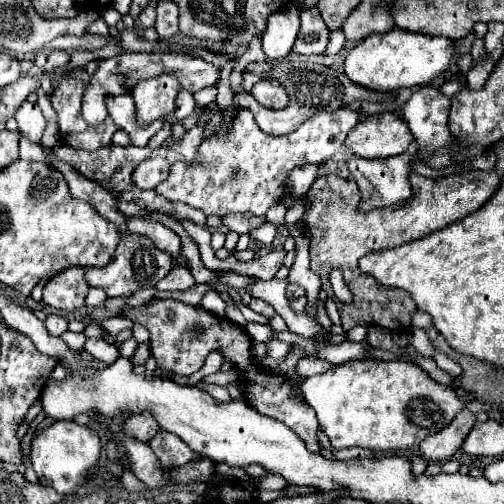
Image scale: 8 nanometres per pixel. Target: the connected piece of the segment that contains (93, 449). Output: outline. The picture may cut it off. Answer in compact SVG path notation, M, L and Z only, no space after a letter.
M56 420L52 426L44 428L38 436L34 436L30 448L30 462L38 474L40 484L50 486L60 494L68 494L84 484L88 470L98 464L100 448L102 446L96 430L80 426L74 420Z

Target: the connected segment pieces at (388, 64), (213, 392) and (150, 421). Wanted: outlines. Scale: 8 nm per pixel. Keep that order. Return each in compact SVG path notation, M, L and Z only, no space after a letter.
M394 28L386 34L372 34L354 46L344 60L344 74L358 86L374 92L396 92L400 88L416 88L442 76L452 60L452 40L438 36L414 34Z
M202 380L196 384L196 388L200 388L200 390L204 390L204 392L208 392L212 398L216 398L218 402L230 402L232 398L230 398L230 394L228 394L228 390L224 388L224 386L218 386L218 384L204 384Z
M142 412L142 414L136 414L132 418L126 420L124 424L124 432L128 436L134 436L138 440L150 440L156 436L156 432L160 430L160 426L156 424L152 412Z

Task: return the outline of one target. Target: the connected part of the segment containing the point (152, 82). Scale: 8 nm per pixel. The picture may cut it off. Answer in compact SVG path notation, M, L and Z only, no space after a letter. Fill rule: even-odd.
M172 74L140 80L132 90L138 112L138 124L146 128L154 120L174 112L174 100L178 90L182 90L182 84Z

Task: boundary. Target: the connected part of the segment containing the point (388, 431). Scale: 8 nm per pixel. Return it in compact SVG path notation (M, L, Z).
M372 358L332 366L324 374L306 378L302 382L300 390L302 390L304 398L308 400L308 404L314 408L322 430L326 432L332 448L336 448L336 450L352 448L352 446L380 450L380 452L418 448L418 444L426 436L436 434L442 428L446 428L452 422L452 418L468 402L476 400L474 396L460 396L456 390L434 382L422 368L418 368L412 362L404 362L404 360L384 362L384 360L372 360Z

